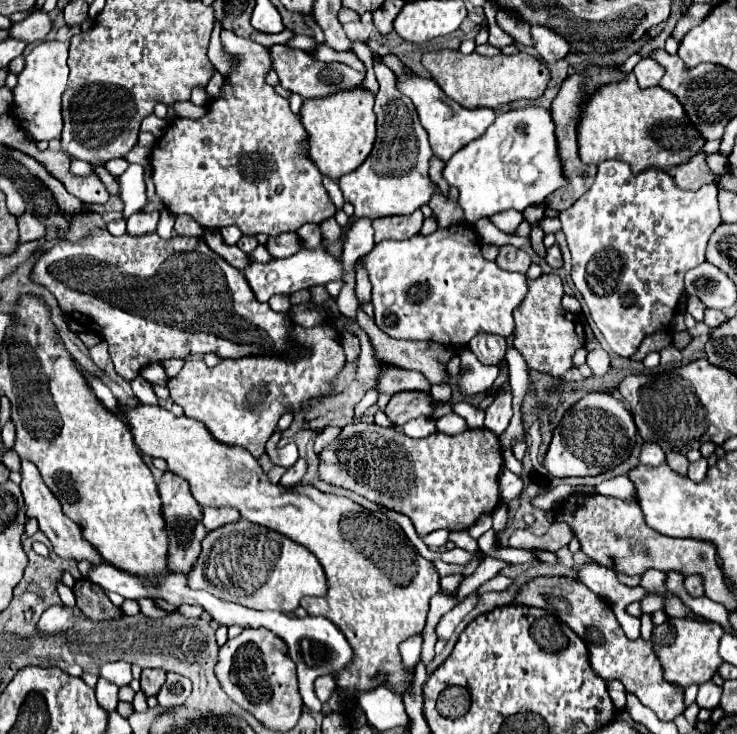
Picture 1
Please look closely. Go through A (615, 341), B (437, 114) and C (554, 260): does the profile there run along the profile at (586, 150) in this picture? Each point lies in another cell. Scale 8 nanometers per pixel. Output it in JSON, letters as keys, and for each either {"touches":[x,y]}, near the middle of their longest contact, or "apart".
{"A":{"touches":[630,166]},"B":"apart","C":"apart"}

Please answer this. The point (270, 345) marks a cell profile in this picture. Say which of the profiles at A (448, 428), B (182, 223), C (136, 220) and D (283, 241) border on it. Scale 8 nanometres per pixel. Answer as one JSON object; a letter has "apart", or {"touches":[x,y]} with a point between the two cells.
{"A":"apart","B":{"touches":[191,236]},"C":{"touches":[140,235]},"D":"apart"}

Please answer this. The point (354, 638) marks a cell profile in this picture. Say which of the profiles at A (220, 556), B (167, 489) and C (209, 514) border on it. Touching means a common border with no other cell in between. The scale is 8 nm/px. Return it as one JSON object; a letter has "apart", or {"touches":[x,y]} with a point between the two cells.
{"A":{"touches":[304,547]},"B":{"touches":[187,486]},"C":{"touches":[225,506]}}

